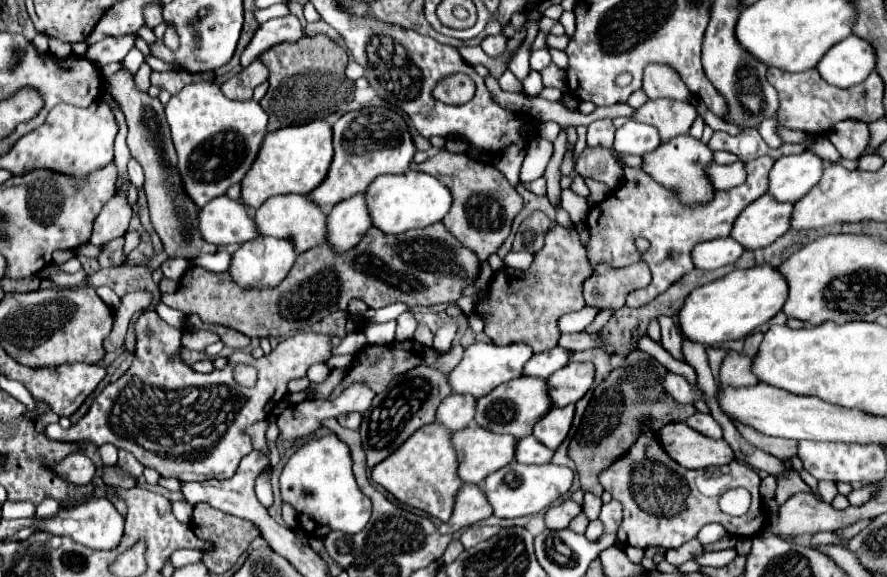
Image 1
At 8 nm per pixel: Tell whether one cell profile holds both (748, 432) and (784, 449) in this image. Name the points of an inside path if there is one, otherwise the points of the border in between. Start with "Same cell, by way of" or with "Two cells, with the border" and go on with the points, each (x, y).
Same cell, by way of (766, 442)

